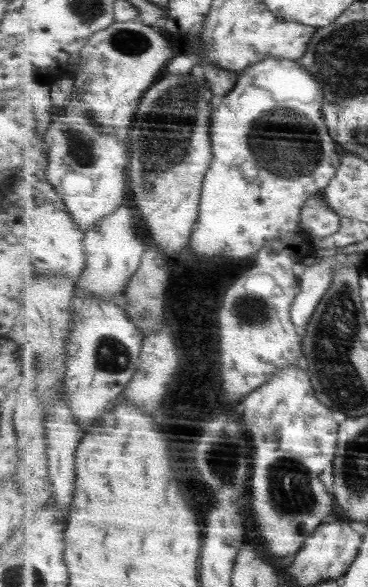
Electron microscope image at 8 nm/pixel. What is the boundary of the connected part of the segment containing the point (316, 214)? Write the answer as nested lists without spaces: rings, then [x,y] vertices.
[[[315,195],[304,207],[301,228],[308,234],[327,237],[340,230],[342,219],[324,198]]]

